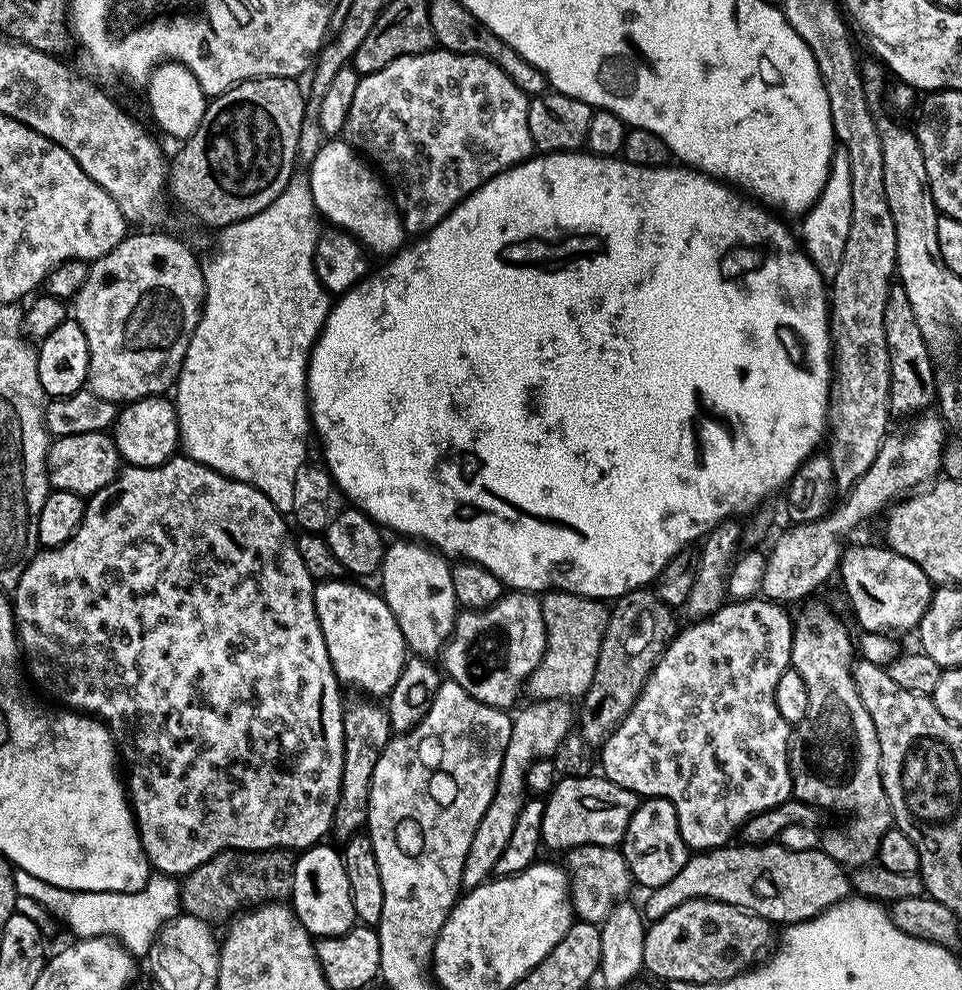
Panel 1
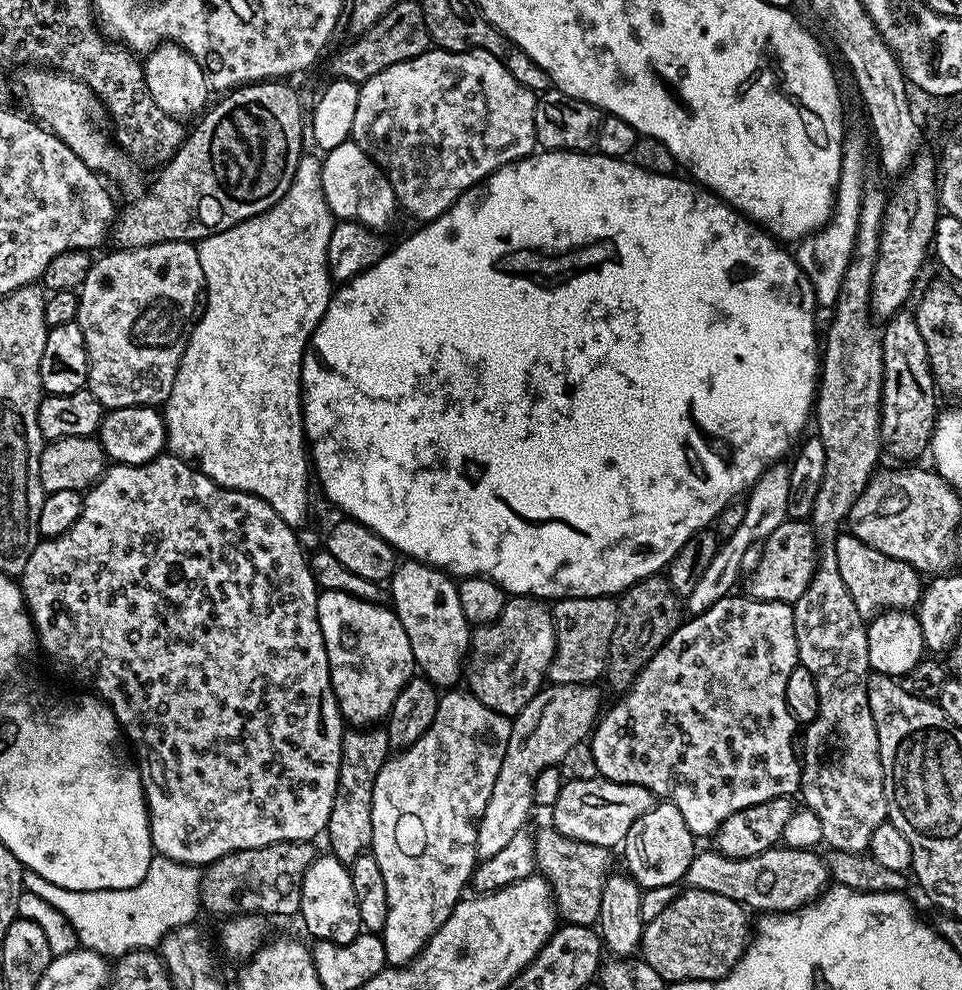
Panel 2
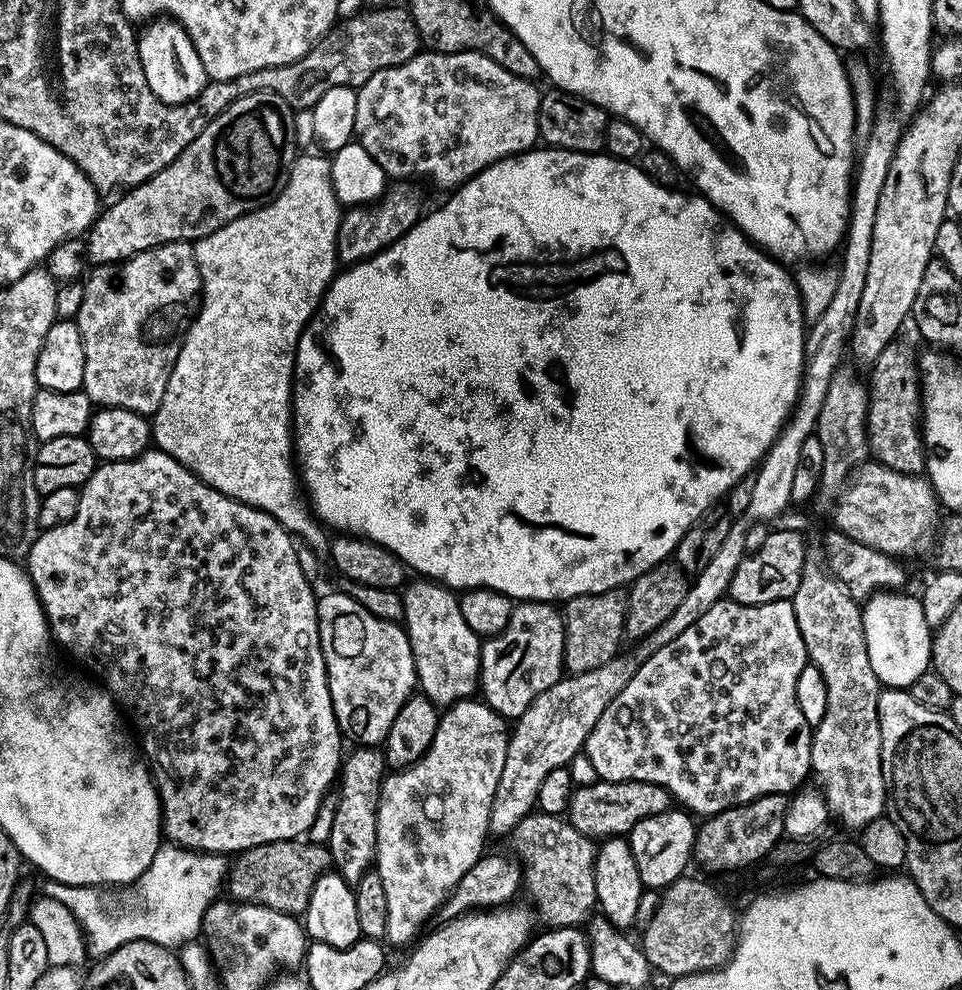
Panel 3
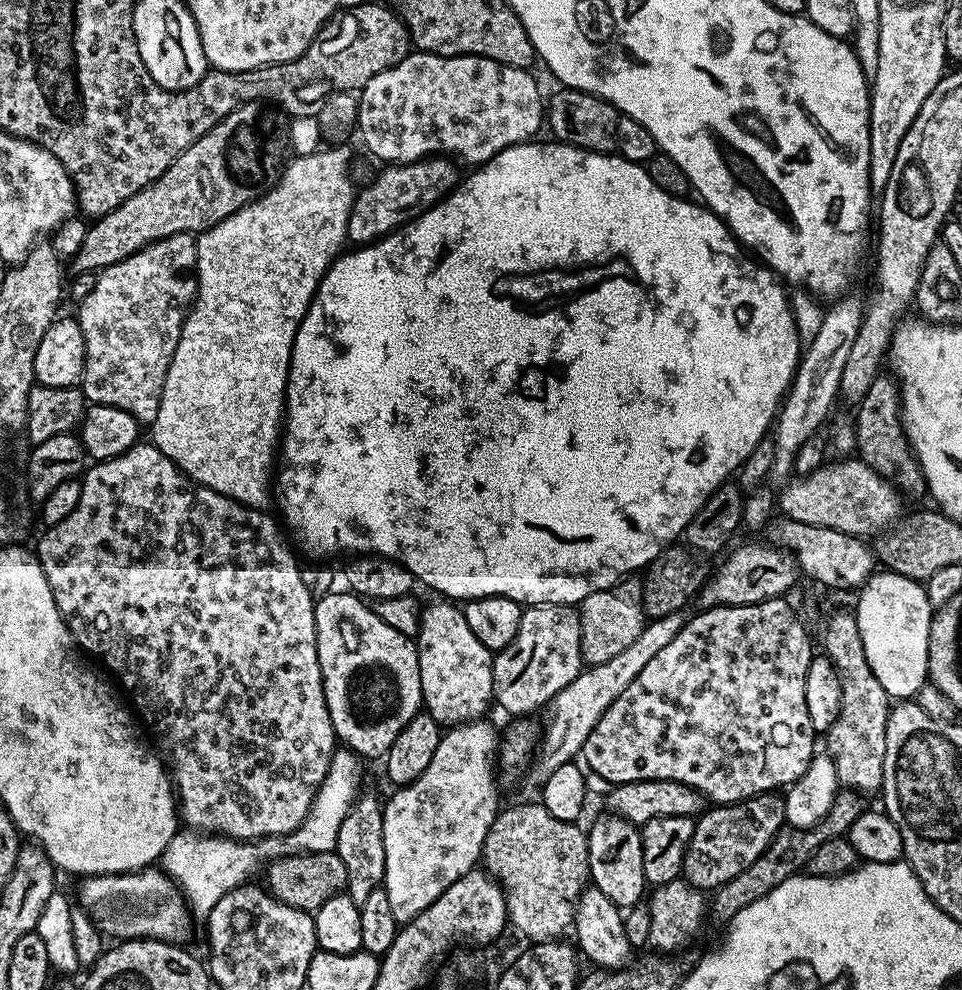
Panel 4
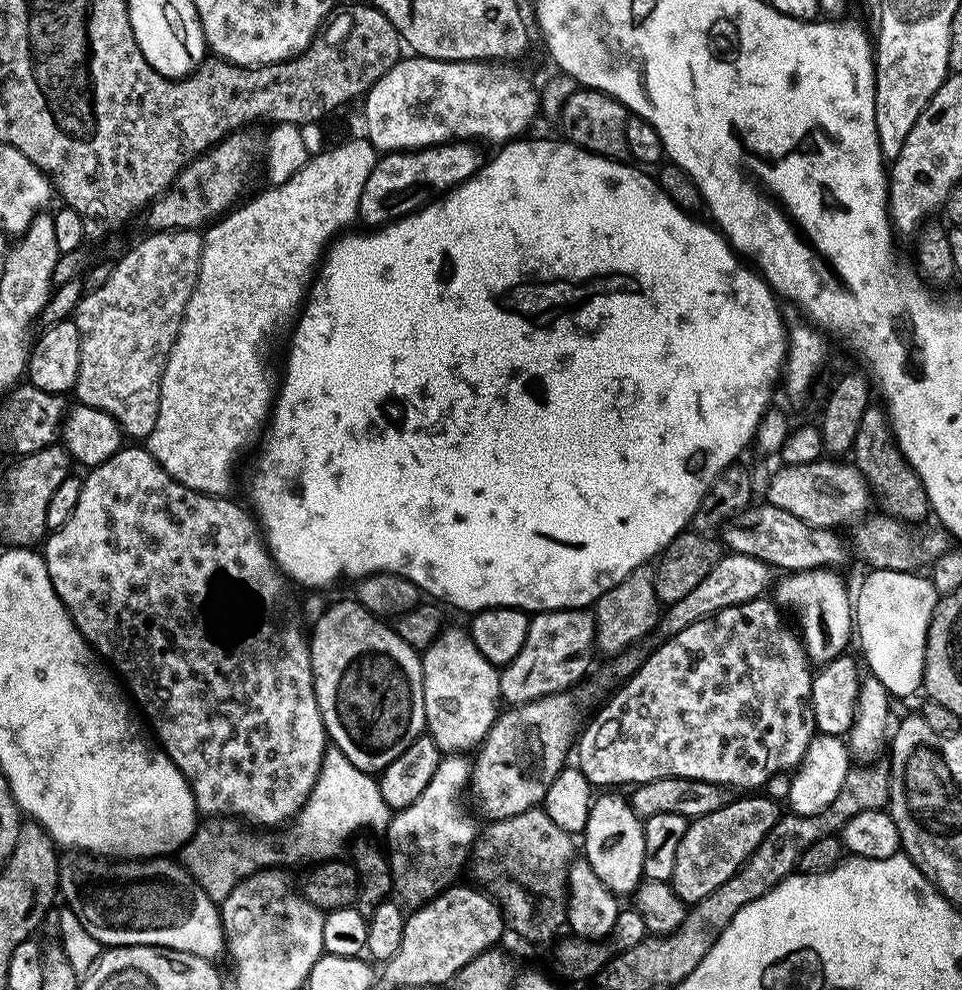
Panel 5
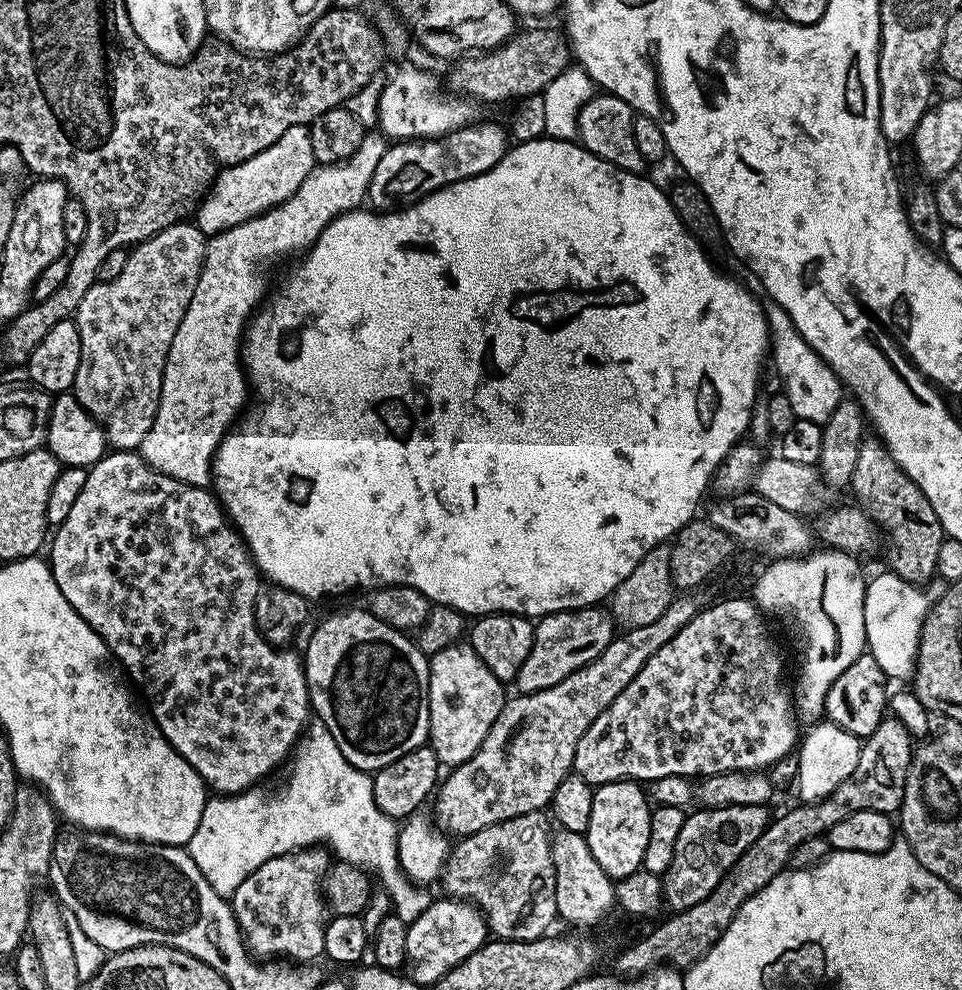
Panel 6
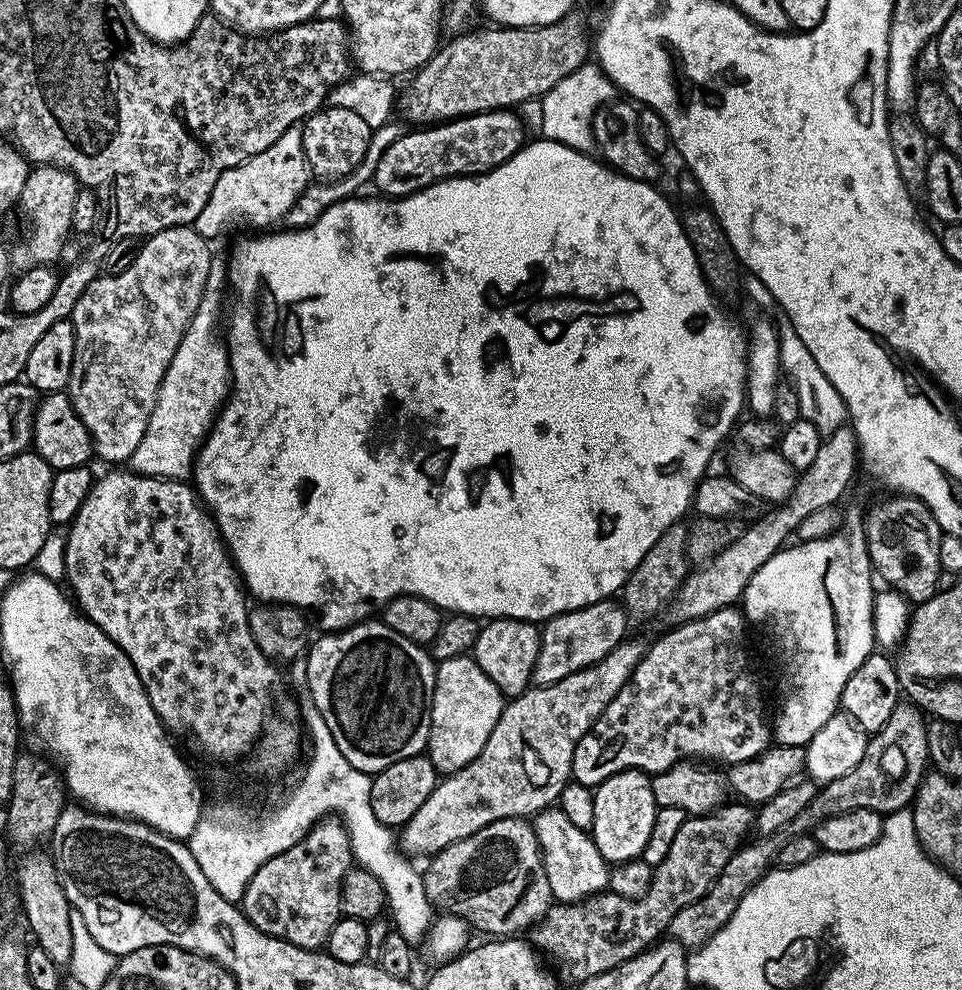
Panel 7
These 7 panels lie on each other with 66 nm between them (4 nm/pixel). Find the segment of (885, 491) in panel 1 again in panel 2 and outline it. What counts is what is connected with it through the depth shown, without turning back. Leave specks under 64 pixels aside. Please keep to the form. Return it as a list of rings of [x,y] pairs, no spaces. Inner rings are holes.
[[[786,519],[764,544],[761,562],[756,569],[747,573],[747,595],[754,600],[793,605],[798,598],[802,598],[806,586],[810,586],[810,578],[814,578],[816,573],[816,535],[812,533],[812,525],[808,520]]]

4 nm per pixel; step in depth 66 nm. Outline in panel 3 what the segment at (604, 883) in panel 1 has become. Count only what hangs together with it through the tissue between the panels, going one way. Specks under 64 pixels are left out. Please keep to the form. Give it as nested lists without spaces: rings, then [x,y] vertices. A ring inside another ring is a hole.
[[[533,810],[518,822],[511,840],[511,851],[522,865],[523,891],[532,895],[530,904],[539,923],[548,928],[583,925],[597,907],[594,870],[598,848],[593,837],[581,834],[567,819]]]

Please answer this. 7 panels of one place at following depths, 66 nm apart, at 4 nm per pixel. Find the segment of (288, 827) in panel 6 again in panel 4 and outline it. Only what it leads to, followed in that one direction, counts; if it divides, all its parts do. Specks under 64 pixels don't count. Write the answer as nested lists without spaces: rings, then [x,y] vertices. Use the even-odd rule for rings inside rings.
[[[344,746],[337,747],[332,754],[332,761],[328,767],[328,773],[323,784],[316,789],[316,797],[306,814],[306,818],[300,825],[289,832],[287,836],[266,836],[255,842],[245,842],[242,840],[233,840],[230,836],[218,836],[215,834],[197,834],[192,830],[177,831],[173,840],[168,843],[162,857],[163,871],[167,872],[173,880],[176,881],[181,892],[184,893],[185,901],[193,913],[196,912],[200,918],[206,918],[210,910],[214,910],[214,902],[222,898],[231,888],[239,888],[241,884],[249,879],[248,876],[256,867],[267,865],[280,856],[297,856],[300,852],[330,852],[336,847],[339,826],[342,820],[346,818],[352,805],[358,797],[356,787],[360,784],[360,776],[356,771],[359,770],[361,761],[355,752]]]

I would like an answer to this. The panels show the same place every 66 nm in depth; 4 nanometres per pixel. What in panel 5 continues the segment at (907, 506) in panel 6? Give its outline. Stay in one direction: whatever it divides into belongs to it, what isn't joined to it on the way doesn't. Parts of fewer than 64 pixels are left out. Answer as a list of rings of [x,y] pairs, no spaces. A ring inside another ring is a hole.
[[[869,406],[866,414],[862,414],[862,422],[858,422],[858,434],[854,436],[850,456],[862,478],[872,489],[872,495],[878,501],[878,508],[880,504],[879,511],[883,515],[893,516],[896,520],[903,520],[913,526],[929,519],[926,486],[922,486],[922,478],[918,478],[918,474],[902,454],[896,436],[892,433],[892,422],[883,407]]]

